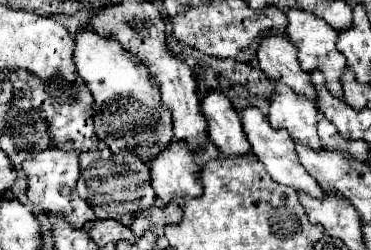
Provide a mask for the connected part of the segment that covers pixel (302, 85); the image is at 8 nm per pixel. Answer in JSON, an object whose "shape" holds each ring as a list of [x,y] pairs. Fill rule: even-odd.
{"shape":[[[273,34],[263,38],[257,52],[257,60],[259,60],[259,68],[269,80],[287,84],[293,92],[299,92],[301,96],[307,96],[309,100],[317,102],[313,82],[309,74],[303,72],[299,66],[297,48],[285,36]]]}

